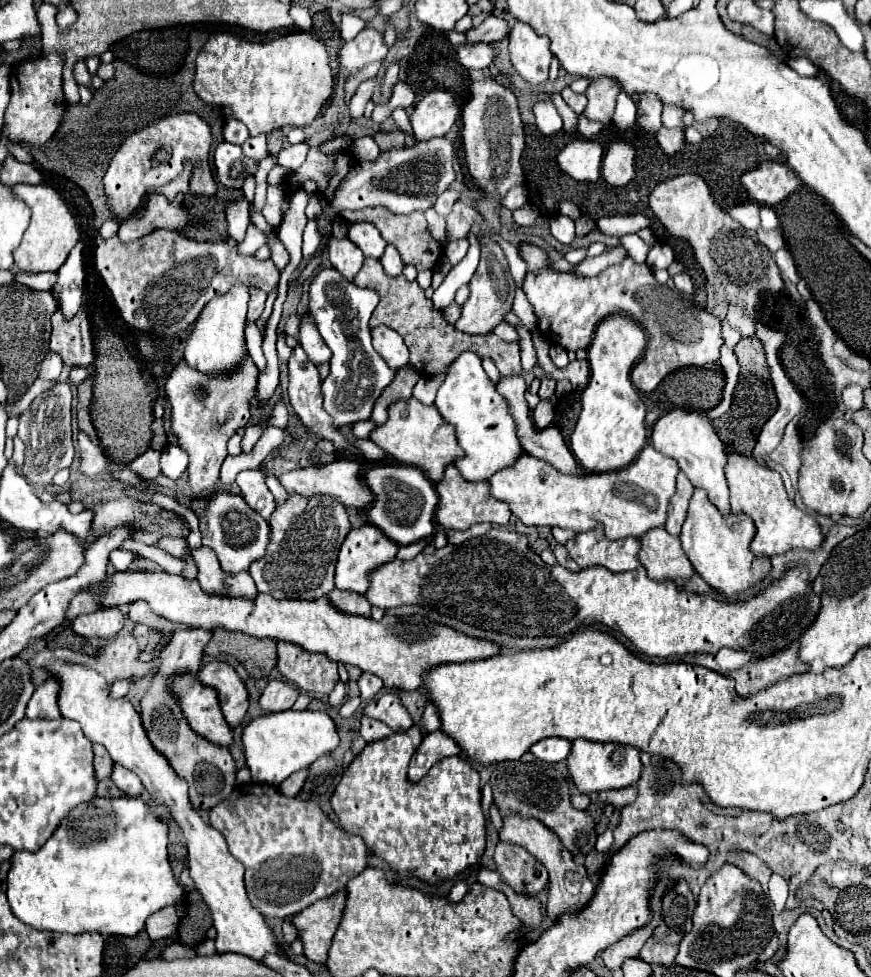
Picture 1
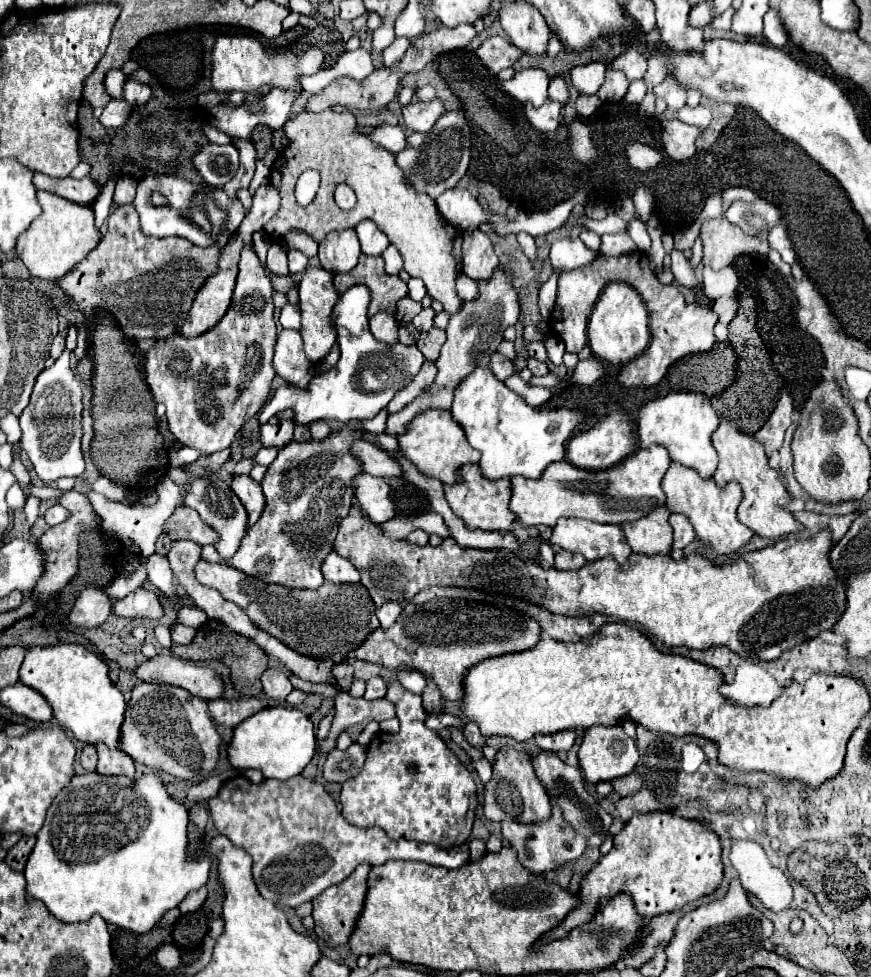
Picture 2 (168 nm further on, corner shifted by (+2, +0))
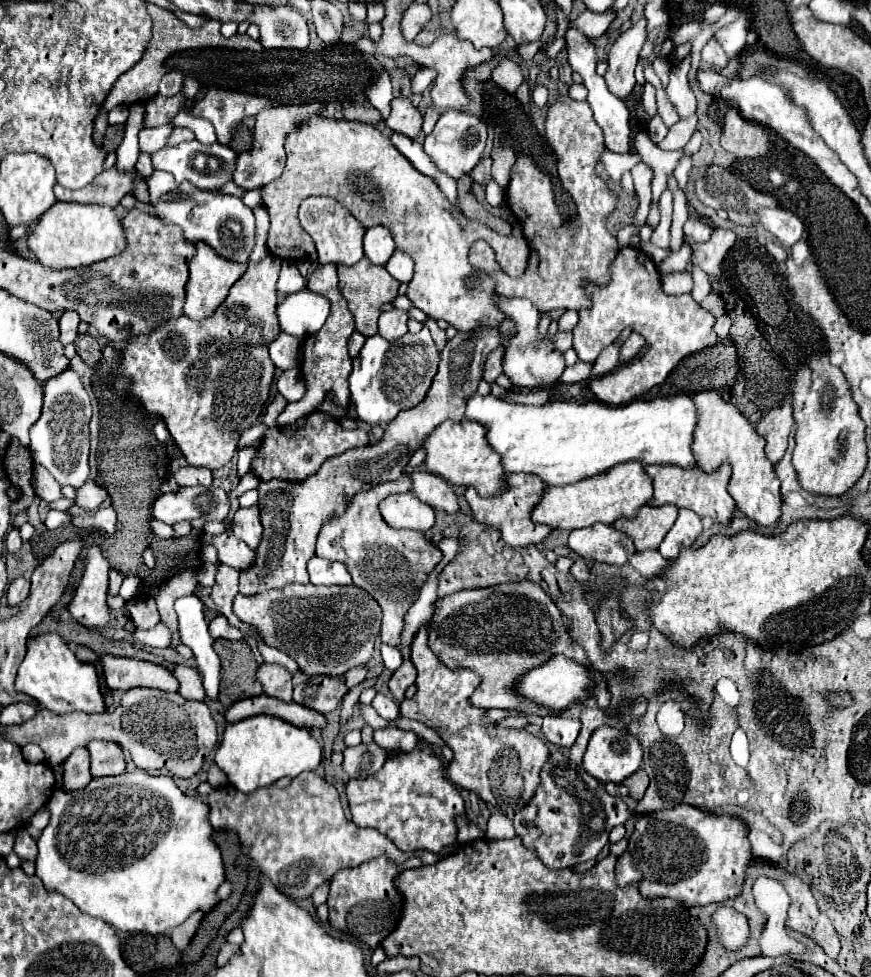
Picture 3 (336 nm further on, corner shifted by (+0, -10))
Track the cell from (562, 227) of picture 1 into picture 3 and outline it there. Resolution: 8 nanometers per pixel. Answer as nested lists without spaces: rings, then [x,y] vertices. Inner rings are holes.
[[[660,222],[658,228],[656,228],[656,232],[652,234],[650,242],[652,242],[654,246],[658,246],[658,248],[668,248],[668,246],[670,246],[670,244],[668,244],[668,228],[670,228],[670,222]]]

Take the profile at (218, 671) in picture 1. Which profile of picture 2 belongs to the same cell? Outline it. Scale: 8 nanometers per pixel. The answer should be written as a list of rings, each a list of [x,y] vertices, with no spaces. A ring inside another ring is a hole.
[[[158,654],[134,670],[136,678],[142,682],[156,682],[156,684],[172,684],[178,688],[188,690],[192,696],[200,696],[206,700],[222,698],[222,680],[216,676],[214,670],[196,666],[188,660]]]

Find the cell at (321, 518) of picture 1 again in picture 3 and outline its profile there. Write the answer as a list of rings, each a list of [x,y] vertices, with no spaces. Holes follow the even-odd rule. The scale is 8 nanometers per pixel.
[[[486,326],[472,332],[458,332],[452,340],[448,340],[442,350],[442,358],[438,364],[438,372],[432,380],[432,386],[426,398],[414,406],[412,410],[404,410],[388,424],[384,438],[378,444],[368,444],[364,448],[350,448],[340,456],[328,458],[316,474],[302,482],[292,480],[268,480],[260,482],[258,492],[258,508],[264,526],[262,546],[256,550],[254,566],[240,570],[240,592],[242,594],[258,594],[270,588],[284,588],[288,584],[308,584],[306,578],[306,562],[314,558],[314,544],[324,522],[332,518],[332,514],[342,514],[346,510],[346,502],[358,490],[370,490],[370,486],[380,486],[382,482],[390,482],[400,478],[408,458],[414,450],[418,450],[424,438],[444,420],[462,420],[466,400],[476,394],[478,384],[484,374],[484,364],[492,350],[504,344],[510,334],[504,334],[500,326]]]

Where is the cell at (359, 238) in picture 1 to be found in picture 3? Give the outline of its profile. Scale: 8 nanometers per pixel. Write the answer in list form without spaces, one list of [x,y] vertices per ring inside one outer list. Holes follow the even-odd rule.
[[[374,226],[368,228],[364,234],[364,254],[370,262],[374,264],[386,264],[388,258],[394,252],[394,240],[390,236],[388,228],[382,226]]]

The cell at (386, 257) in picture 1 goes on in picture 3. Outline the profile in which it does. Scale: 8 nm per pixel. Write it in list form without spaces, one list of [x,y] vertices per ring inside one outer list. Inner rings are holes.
[[[396,250],[392,254],[392,258],[386,264],[386,270],[398,280],[398,282],[410,282],[412,280],[412,272],[414,272],[414,264],[412,258],[400,250]]]

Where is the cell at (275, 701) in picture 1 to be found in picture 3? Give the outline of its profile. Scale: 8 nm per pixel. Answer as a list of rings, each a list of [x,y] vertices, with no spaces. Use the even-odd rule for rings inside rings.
[[[262,664],[258,668],[258,680],[264,686],[264,694],[284,702],[292,700],[292,676],[286,668],[276,664]]]

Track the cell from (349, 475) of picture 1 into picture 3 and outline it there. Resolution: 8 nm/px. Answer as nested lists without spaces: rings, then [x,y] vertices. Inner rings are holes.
[[[392,494],[380,502],[378,510],[390,528],[426,532],[434,526],[434,508],[412,494]]]

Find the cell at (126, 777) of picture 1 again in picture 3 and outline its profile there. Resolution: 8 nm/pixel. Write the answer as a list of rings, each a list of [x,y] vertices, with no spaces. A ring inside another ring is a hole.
[[[92,740],[88,744],[92,776],[118,776],[126,772],[126,760],[122,748],[116,742]]]

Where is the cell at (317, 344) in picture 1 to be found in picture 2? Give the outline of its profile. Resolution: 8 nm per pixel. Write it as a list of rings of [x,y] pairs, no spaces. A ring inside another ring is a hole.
[[[306,268],[302,280],[300,280],[300,310],[302,310],[302,328],[300,328],[300,334],[302,334],[302,340],[304,340],[304,350],[306,350],[306,356],[310,358],[312,364],[318,364],[322,362],[332,344],[336,342],[336,324],[334,324],[334,316],[332,316],[332,310],[338,302],[338,292],[332,284],[332,272],[324,270],[324,268]]]

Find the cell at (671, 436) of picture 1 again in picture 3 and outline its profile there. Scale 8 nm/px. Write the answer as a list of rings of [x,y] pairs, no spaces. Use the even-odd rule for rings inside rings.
[[[474,394],[466,404],[466,418],[486,428],[486,442],[500,454],[506,474],[534,474],[546,488],[578,482],[628,460],[698,468],[692,452],[698,410],[686,394],[654,398],[650,402],[634,400],[622,406],[608,406],[604,402],[524,406],[492,394]]]

